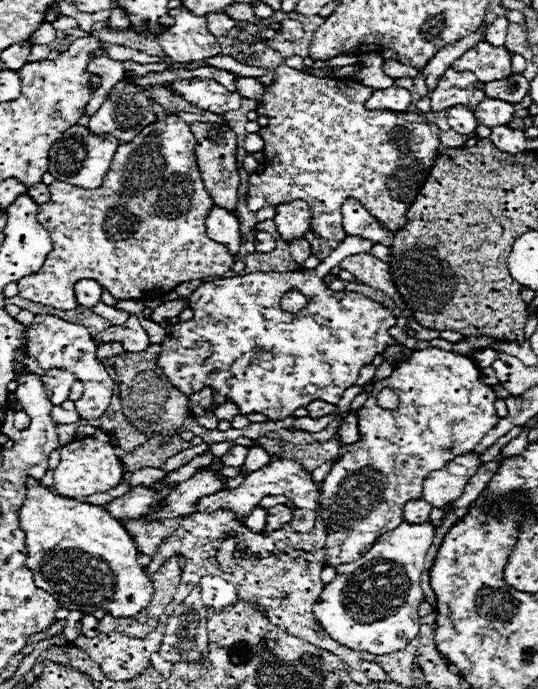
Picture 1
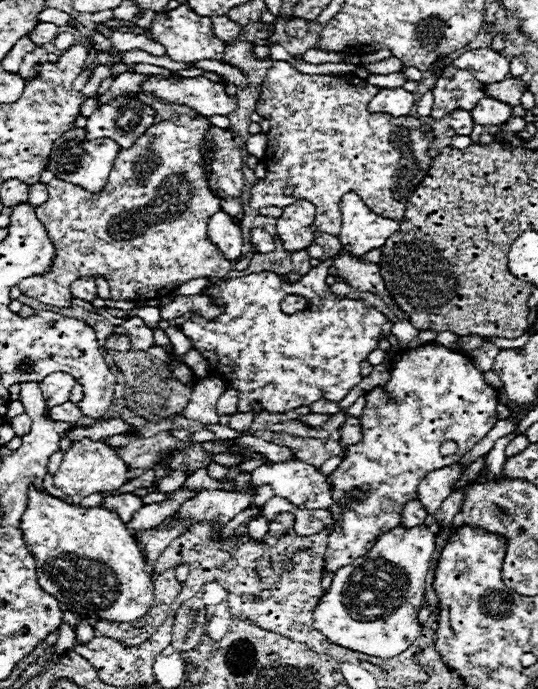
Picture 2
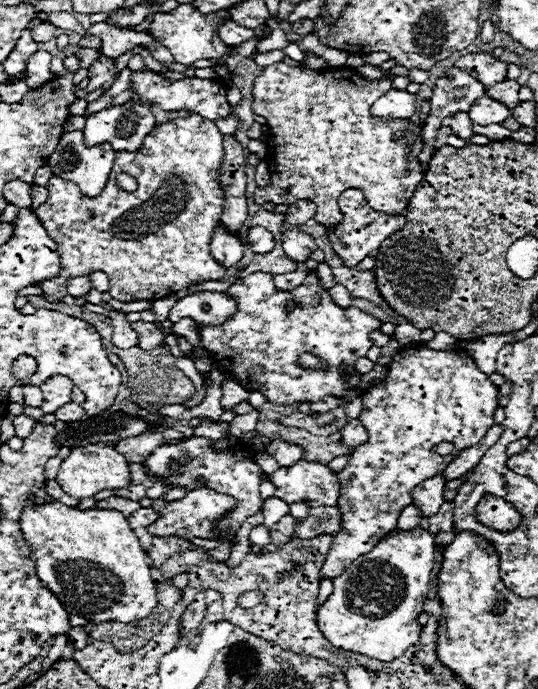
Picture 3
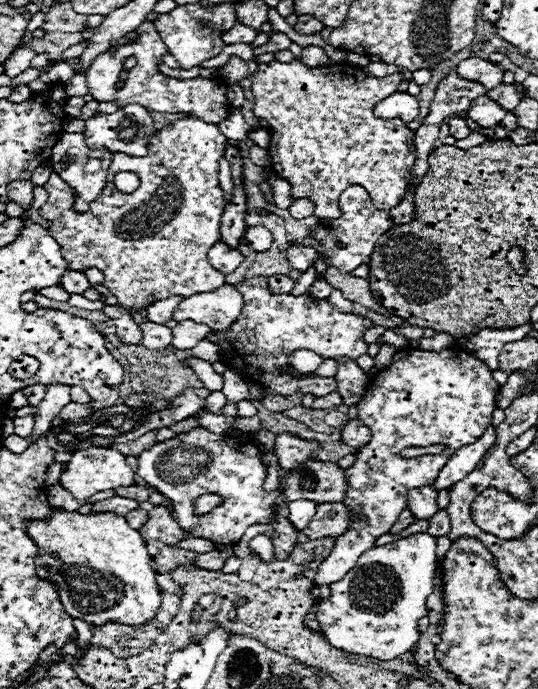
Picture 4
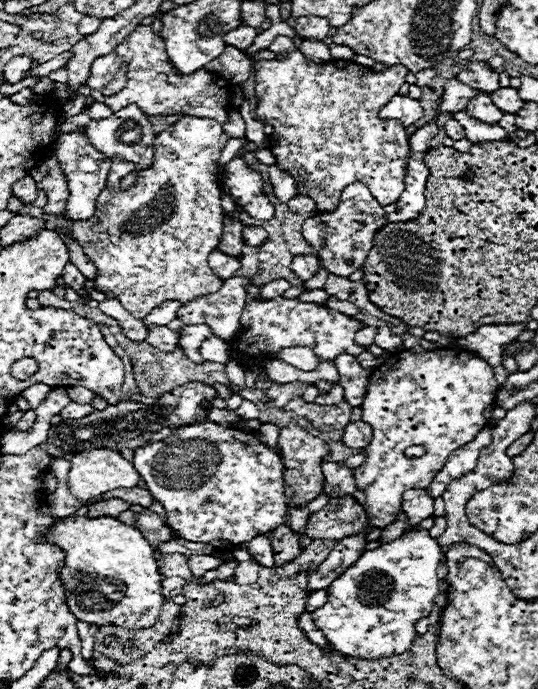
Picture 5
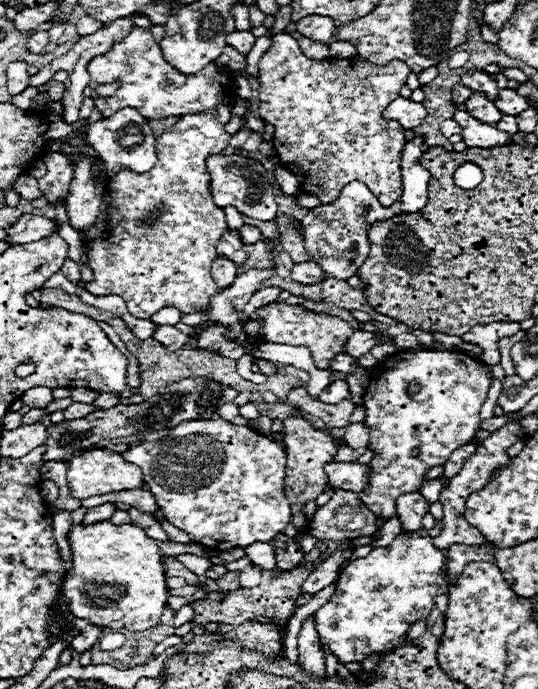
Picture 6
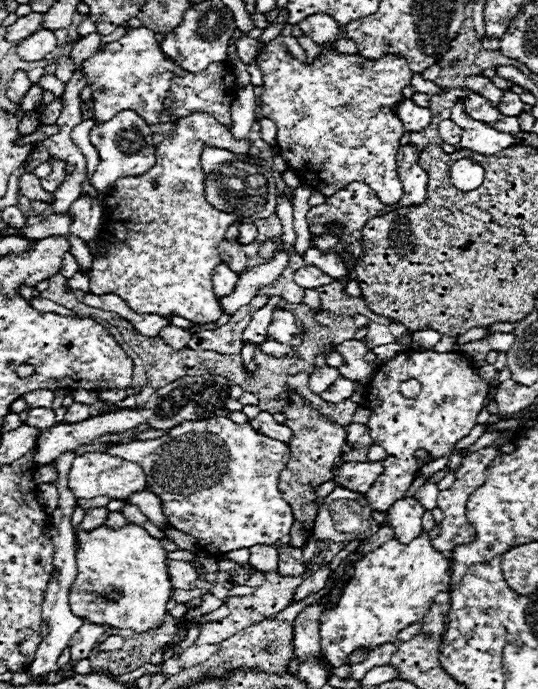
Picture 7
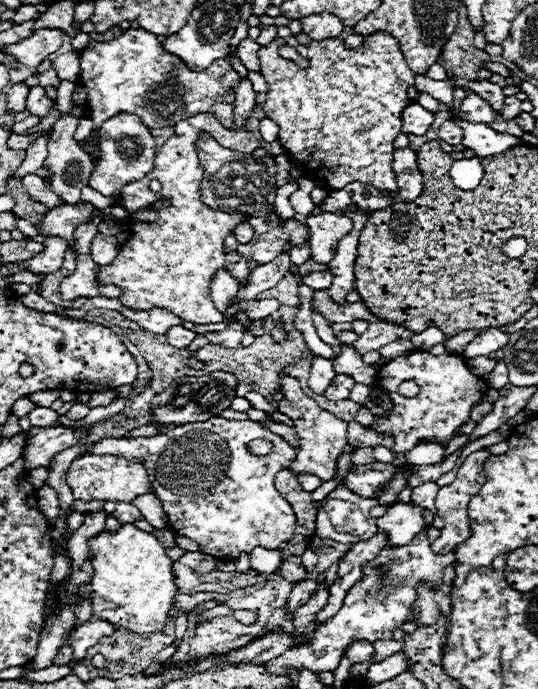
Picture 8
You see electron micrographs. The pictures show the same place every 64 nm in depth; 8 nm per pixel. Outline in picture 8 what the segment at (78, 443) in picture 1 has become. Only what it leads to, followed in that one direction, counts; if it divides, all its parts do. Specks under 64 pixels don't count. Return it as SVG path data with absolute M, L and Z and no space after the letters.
M84 454L78 456L68 470L68 486L76 500L114 500L114 502L132 502L136 496L150 492L148 472L138 462L130 462L122 456L100 456L100 454Z

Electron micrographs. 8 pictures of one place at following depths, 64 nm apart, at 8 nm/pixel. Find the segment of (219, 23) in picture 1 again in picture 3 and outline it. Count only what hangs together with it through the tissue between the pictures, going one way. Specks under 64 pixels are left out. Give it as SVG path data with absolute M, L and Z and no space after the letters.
M226 20L220 28L218 28L218 36L224 44L242 44L250 38L254 38L254 30L252 28L244 28L232 20Z

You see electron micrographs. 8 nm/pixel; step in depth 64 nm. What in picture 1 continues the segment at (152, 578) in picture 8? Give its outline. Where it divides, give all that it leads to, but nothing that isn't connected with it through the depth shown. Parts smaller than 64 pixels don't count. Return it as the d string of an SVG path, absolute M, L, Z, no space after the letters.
M28 478L26 486L28 494L24 504L20 506L20 526L26 534L24 540L28 550L26 566L32 572L38 588L52 594L60 606L68 610L78 610L82 614L94 614L104 610L120 618L132 616L140 608L148 606L154 592L152 582L136 560L136 546L132 536L124 530L124 526L116 518L112 518L102 506L92 506L76 498L54 494L50 488L42 486L34 478Z

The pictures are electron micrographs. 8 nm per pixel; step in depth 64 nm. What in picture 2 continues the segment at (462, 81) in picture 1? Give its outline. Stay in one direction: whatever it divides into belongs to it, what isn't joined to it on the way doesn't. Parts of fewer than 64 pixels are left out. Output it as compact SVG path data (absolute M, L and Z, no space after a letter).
M446 66L442 76L438 78L434 86L434 106L432 114L434 118L442 118L450 114L456 108L472 110L480 98L484 98L484 84L474 78L468 70L458 70L452 66Z

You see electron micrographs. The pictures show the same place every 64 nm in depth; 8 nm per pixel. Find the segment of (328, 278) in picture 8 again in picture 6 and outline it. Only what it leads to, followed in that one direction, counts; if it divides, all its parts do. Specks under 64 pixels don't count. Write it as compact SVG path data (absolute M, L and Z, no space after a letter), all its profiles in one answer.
M312 260L302 262L302 264L294 264L294 268L292 268L292 280L300 282L300 284L316 284L316 282L324 280L324 276L326 274Z

